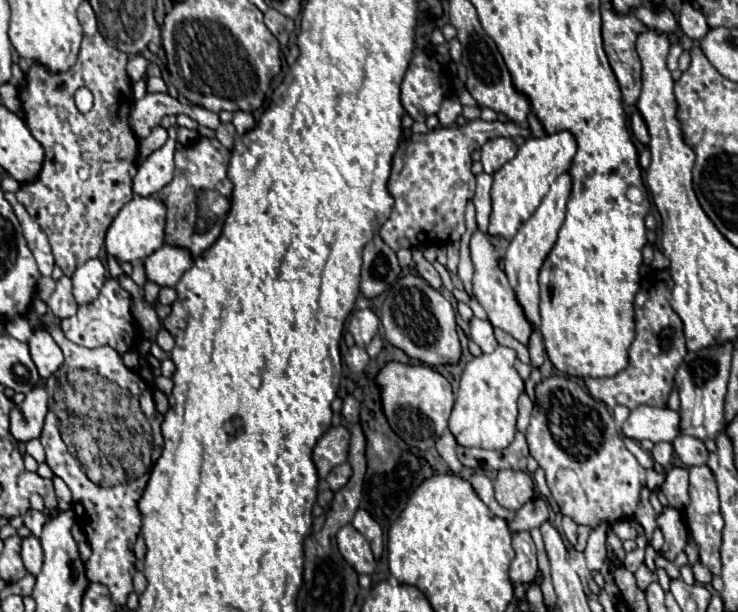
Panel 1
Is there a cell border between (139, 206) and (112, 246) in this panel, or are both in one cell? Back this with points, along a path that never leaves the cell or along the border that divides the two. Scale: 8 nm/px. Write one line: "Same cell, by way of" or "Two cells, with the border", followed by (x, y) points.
Same cell, by way of (135, 231)

